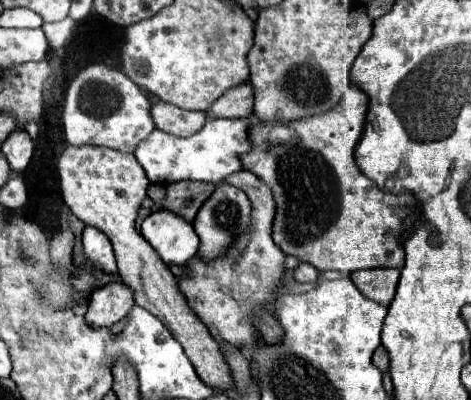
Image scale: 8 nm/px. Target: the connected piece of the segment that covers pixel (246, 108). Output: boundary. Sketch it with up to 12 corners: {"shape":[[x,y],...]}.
{"shape":[[253,86],[229,88],[207,110],[209,118],[253,114]]}

